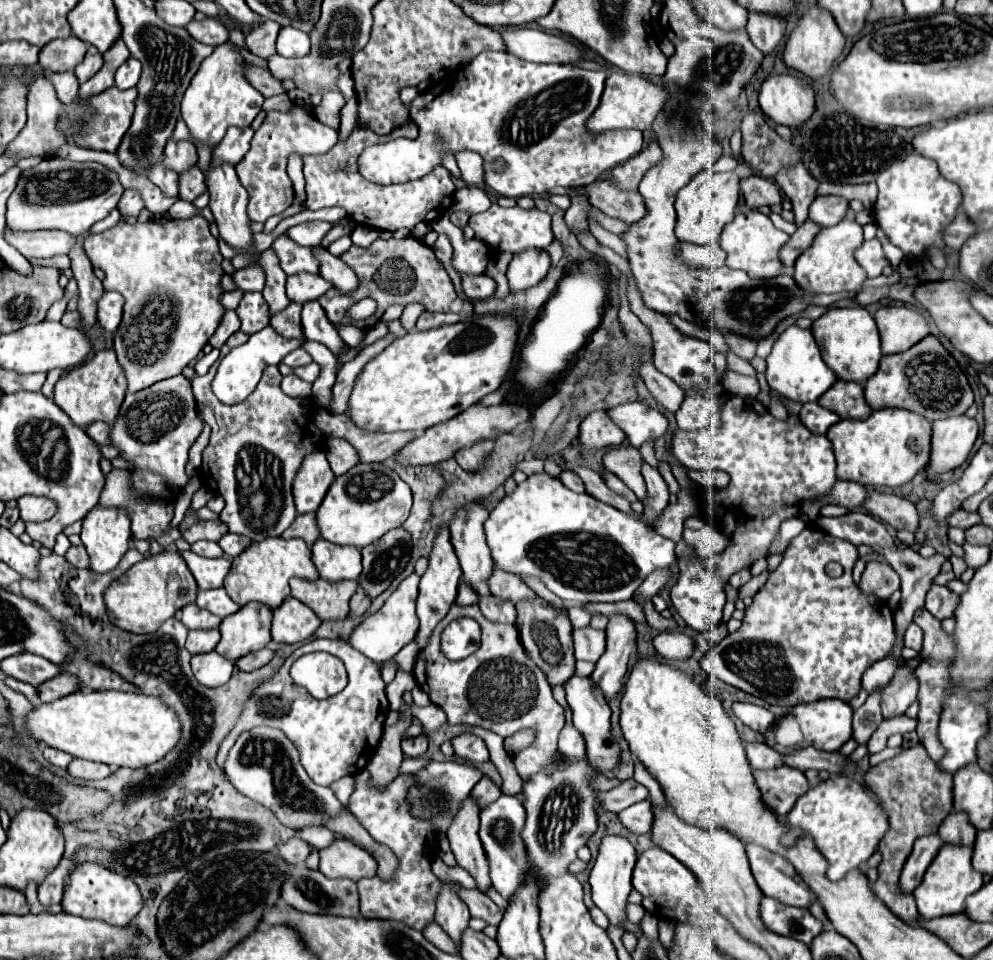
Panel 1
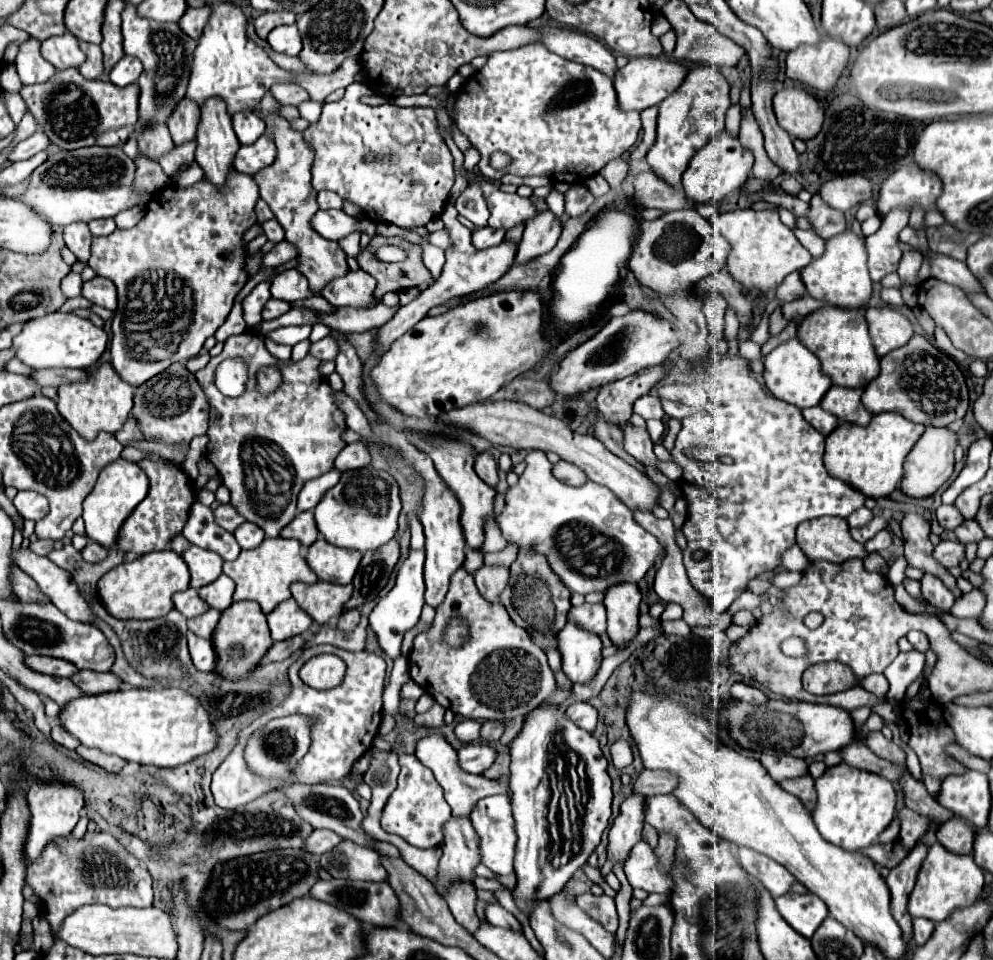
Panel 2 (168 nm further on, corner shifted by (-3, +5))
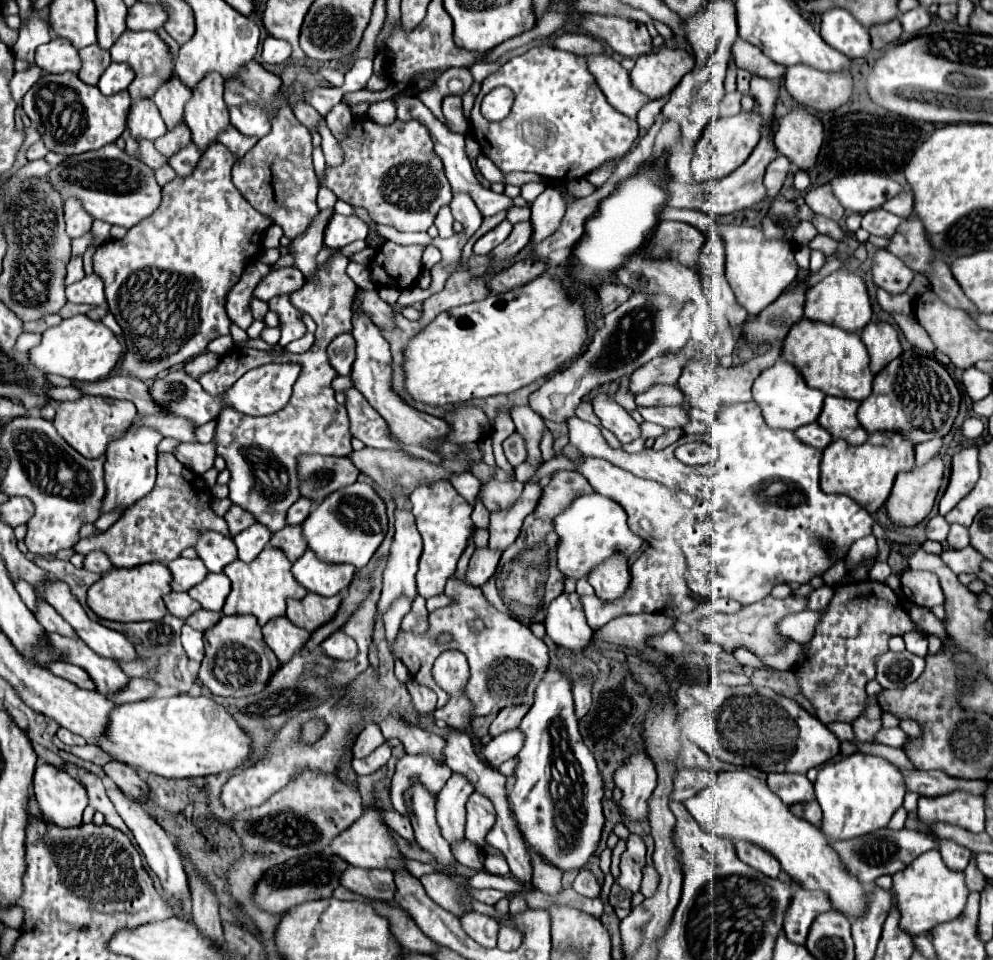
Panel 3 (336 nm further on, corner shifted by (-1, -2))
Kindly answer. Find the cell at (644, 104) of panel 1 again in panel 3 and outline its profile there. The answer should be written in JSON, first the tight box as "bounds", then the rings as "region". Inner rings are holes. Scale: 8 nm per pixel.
{"bounds":[631,46,695,100],"region":[[[661,46],[651,54],[637,58],[635,68],[631,70],[631,82],[639,92],[649,100],[669,96],[679,80],[691,72],[695,58],[681,48]]]}

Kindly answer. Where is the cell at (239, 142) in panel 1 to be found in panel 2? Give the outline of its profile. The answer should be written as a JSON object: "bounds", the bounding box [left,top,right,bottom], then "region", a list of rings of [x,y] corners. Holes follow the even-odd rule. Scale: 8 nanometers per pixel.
{"bounds":[233,111,265,145],"region":[[[243,111],[241,115],[233,115],[233,129],[241,145],[253,145],[265,131],[265,121],[253,113],[253,111]]]}

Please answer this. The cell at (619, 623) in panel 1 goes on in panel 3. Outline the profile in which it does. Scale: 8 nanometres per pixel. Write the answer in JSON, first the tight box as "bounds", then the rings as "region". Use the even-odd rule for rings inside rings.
{"bounds":[587,554,631,600],"region":[[[613,554],[611,558],[607,558],[607,562],[603,562],[603,566],[591,570],[587,580],[595,588],[595,594],[599,598],[603,600],[621,598],[631,580],[629,560],[623,558],[623,554]]]}

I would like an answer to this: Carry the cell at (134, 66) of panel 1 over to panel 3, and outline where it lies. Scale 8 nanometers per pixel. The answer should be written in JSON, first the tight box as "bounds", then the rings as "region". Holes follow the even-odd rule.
{"bounds":[97,62,135,96],"region":[[[111,62],[109,68],[105,70],[105,74],[101,76],[97,88],[101,90],[101,94],[111,96],[121,90],[127,90],[127,86],[133,82],[133,78],[135,78],[135,74],[133,74],[131,66],[123,64],[123,62]]]}

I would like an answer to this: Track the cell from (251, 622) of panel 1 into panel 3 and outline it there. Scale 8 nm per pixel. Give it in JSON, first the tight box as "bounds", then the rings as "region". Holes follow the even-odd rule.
{"bounds":[199,616,275,698],"region":[[[223,616],[215,626],[211,626],[211,630],[203,632],[203,640],[205,658],[201,662],[199,680],[215,696],[243,698],[259,694],[263,686],[267,686],[273,674],[275,656],[263,642],[261,628],[255,616]]]}

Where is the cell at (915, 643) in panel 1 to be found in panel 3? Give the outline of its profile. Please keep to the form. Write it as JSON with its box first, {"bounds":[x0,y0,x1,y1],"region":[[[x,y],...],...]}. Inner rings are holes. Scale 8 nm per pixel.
{"bounds":[903,630,927,656],"region":[[[911,630],[911,634],[903,634],[905,648],[917,656],[927,656],[927,634],[919,634],[917,630]]]}

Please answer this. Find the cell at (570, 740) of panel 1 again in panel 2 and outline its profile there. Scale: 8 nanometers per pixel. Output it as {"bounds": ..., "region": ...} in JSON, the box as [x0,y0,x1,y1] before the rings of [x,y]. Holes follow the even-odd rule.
{"bounds":[565,701,597,733],"region":[[[587,701],[573,703],[573,705],[567,709],[565,715],[569,717],[569,721],[577,723],[577,725],[583,727],[585,731],[591,731],[591,733],[593,733],[595,727],[597,727],[597,711],[595,711],[595,707],[593,707],[591,703],[587,703]]]}

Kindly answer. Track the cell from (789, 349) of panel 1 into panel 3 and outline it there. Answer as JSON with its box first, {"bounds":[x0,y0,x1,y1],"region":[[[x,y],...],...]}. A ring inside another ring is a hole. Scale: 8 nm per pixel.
{"bounds":[753,358,825,430],"region":[[[779,358],[771,368],[763,370],[753,384],[753,400],[763,410],[763,418],[767,422],[767,426],[771,426],[771,428],[797,430],[799,426],[815,422],[817,416],[821,414],[823,398],[825,398],[825,394],[819,390],[811,390],[803,382],[803,376],[799,374],[799,370],[783,358]]]}

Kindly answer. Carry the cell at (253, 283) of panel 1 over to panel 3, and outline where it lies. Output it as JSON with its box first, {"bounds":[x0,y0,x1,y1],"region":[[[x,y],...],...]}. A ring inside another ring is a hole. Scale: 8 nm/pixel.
{"bounds":[289,208,335,278],"region":[[[333,208],[321,210],[315,216],[315,222],[311,222],[309,230],[303,236],[295,238],[293,246],[289,248],[289,252],[295,254],[295,266],[303,272],[305,278],[311,278],[311,274],[315,274],[315,270],[317,270],[315,256],[323,248],[323,230],[325,230],[327,218],[331,218],[331,214],[335,214]]]}

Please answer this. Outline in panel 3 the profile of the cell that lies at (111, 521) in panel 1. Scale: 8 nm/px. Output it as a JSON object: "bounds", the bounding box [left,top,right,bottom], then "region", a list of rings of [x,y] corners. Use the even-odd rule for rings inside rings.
{"bounds":[101,424,163,512],"region":[[[131,424],[127,432],[111,440],[107,450],[105,450],[105,484],[107,484],[107,494],[103,500],[101,512],[111,512],[117,506],[127,508],[135,504],[139,498],[151,492],[155,484],[155,466],[157,466],[157,444],[163,440],[161,432],[149,426],[135,426]]]}

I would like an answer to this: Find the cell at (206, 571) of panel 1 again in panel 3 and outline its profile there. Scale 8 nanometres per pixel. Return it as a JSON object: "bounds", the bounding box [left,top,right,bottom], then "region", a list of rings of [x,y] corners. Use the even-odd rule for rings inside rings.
{"bounds":[167,558,207,592],"region":[[[177,558],[167,564],[167,568],[173,574],[171,580],[171,590],[175,592],[187,592],[191,586],[201,582],[207,576],[207,568],[203,560],[187,560],[187,558]]]}

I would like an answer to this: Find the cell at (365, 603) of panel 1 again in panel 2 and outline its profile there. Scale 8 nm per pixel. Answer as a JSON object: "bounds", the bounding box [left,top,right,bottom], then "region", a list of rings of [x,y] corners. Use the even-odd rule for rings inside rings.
{"bounds":[337,609,361,631],"region":[[[349,609],[337,619],[337,627],[343,631],[353,631],[353,627],[357,627],[357,623],[359,623],[359,617],[361,617],[359,609]]]}

